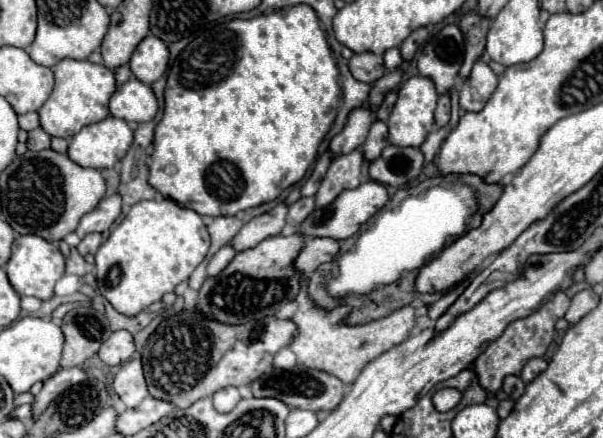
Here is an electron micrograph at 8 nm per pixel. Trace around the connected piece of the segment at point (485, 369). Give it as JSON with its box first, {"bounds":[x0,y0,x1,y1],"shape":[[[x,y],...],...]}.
{"bounds":[473,291,571,393],"shape":[[[559,291],[551,301],[547,301],[541,309],[537,309],[533,315],[525,317],[525,319],[517,319],[513,321],[499,339],[495,339],[473,363],[473,371],[477,373],[477,379],[481,383],[481,387],[485,387],[485,391],[489,393],[497,393],[503,385],[503,379],[507,375],[519,375],[523,365],[533,359],[533,357],[543,357],[543,353],[547,351],[549,343],[553,341],[553,327],[555,321],[561,319],[565,315],[565,311],[569,309],[571,299],[567,297],[567,293]]]}

